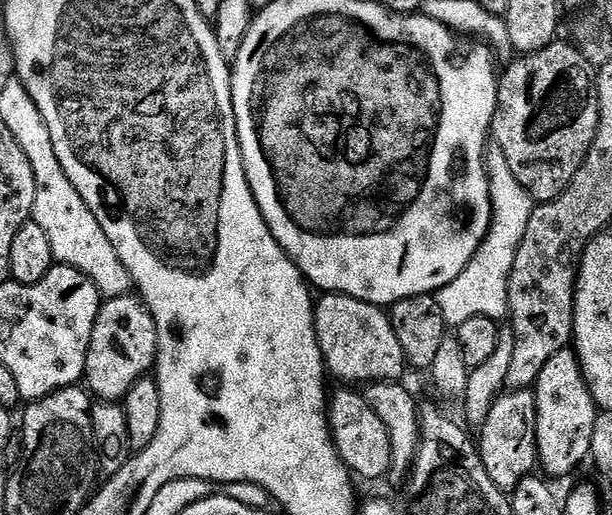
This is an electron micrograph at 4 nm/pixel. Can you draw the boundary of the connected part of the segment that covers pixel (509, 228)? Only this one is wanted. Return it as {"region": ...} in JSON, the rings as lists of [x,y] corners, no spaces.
{"region":[[[496,144],[487,150],[487,173],[489,175],[489,195],[493,219],[489,225],[489,234],[483,244],[475,252],[471,264],[451,280],[435,297],[439,308],[443,308],[443,316],[450,327],[456,328],[475,316],[483,316],[494,320],[508,315],[511,310],[509,277],[515,264],[515,256],[523,244],[523,232],[527,232],[527,220],[531,220],[534,198],[525,191],[523,184],[515,180],[515,172],[511,172],[511,164],[507,164],[507,156]]]}

